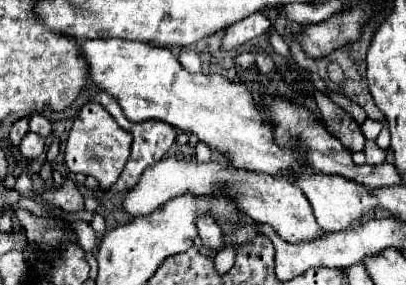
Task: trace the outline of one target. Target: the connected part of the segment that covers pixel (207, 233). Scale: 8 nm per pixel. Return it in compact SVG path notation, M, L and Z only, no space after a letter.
M211 217L199 219L199 237L201 237L203 245L213 249L213 251L221 251L225 247L223 229L215 221L211 221Z

